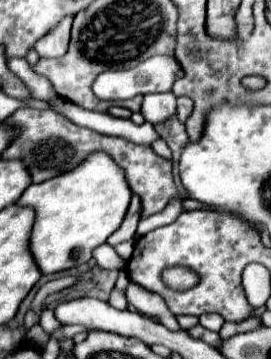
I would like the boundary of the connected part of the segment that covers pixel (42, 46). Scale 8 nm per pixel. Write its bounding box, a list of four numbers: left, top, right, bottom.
[35,16,73,58]

